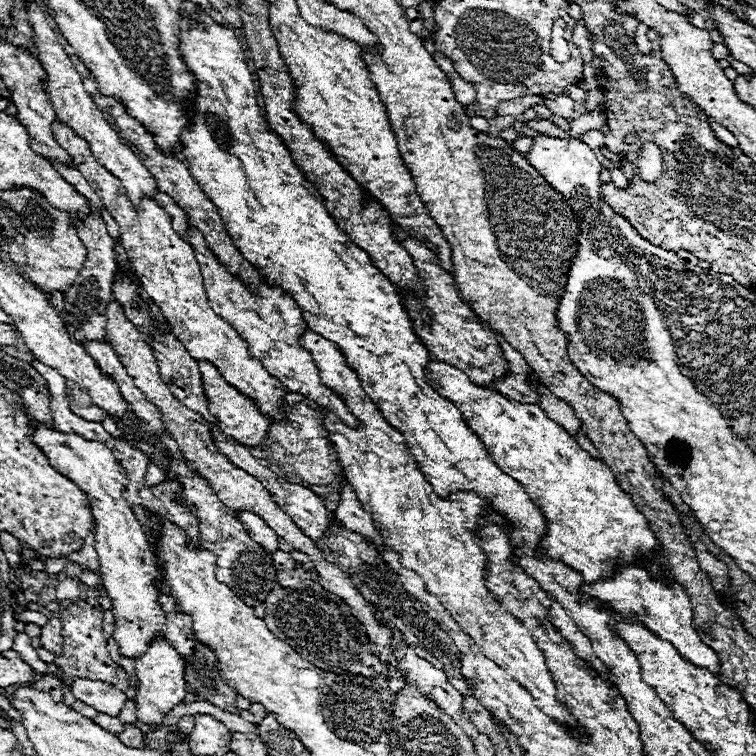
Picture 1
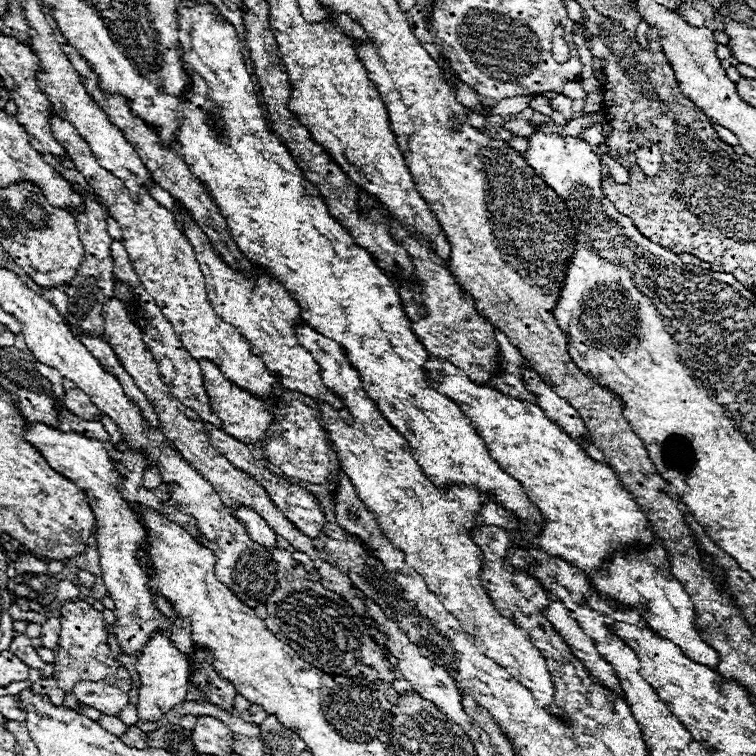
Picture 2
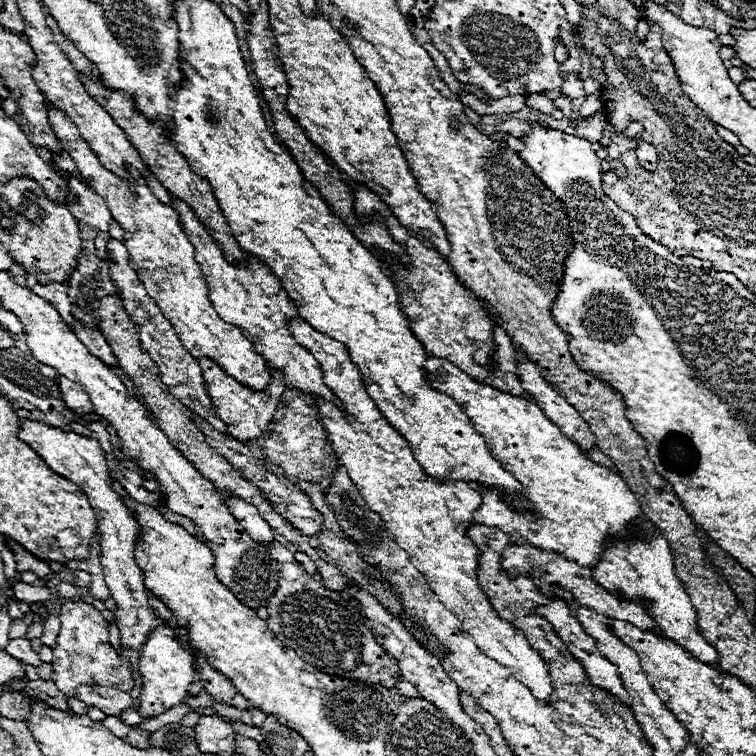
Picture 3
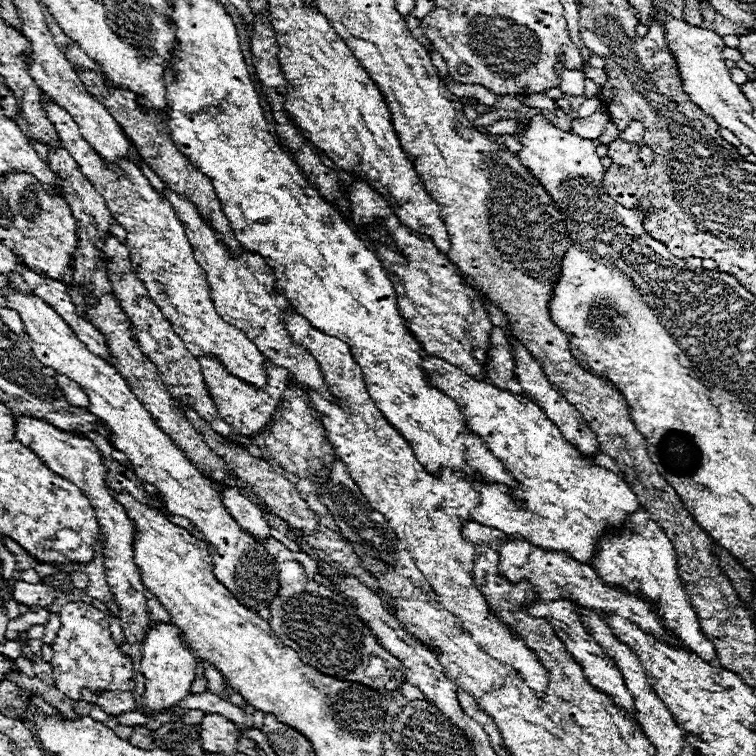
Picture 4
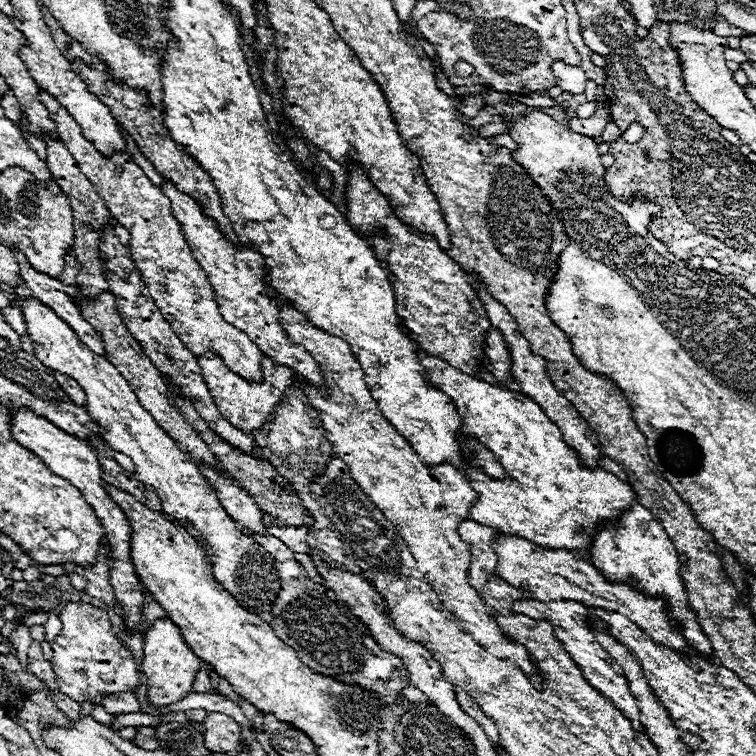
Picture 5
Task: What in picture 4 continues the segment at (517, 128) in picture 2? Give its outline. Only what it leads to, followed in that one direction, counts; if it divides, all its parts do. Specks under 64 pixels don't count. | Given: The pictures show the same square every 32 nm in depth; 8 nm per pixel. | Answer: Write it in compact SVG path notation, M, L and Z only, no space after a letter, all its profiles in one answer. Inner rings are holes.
M504 120L504 122L496 122L492 126L488 126L488 130L484 132L486 136L490 134L514 134L518 126L518 120Z

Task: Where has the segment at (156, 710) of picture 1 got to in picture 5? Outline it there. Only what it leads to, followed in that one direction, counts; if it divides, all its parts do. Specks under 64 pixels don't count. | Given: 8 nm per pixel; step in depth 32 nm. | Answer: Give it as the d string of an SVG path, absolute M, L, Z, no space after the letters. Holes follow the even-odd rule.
M158 618L144 634L144 660L142 672L148 684L148 698L152 706L168 706L186 698L192 692L196 672L200 670L200 658L186 646L180 628L170 618Z

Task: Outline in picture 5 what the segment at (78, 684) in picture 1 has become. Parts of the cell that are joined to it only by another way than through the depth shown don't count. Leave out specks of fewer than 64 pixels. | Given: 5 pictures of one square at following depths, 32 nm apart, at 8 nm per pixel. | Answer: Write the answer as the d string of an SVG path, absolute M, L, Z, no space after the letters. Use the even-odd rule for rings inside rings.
M118 692L118 694L110 694L104 698L102 702L104 710L112 712L112 714L122 714L122 712L142 712L142 706L138 702L138 698L132 692Z

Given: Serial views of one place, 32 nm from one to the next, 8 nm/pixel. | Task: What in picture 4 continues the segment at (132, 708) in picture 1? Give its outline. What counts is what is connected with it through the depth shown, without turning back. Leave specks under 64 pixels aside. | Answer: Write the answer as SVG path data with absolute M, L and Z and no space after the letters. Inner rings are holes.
M124 712L124 714L116 716L116 720L122 726L144 726L150 720L150 716L142 714L142 712Z

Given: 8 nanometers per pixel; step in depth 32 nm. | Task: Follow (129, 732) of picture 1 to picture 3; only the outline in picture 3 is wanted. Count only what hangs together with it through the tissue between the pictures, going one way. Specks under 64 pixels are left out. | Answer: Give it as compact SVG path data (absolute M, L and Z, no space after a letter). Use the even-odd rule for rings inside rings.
M134 726L126 738L128 744L136 744L136 748L150 748L150 732Z

